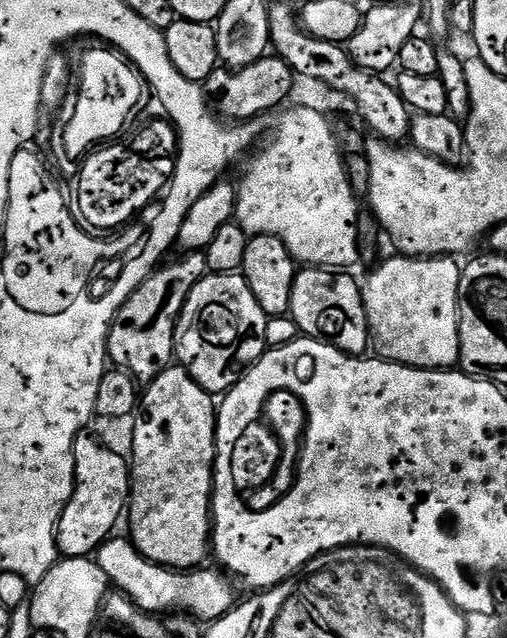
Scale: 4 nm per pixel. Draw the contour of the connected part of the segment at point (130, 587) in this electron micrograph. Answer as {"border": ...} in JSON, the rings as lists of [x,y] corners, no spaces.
{"border":[[[109,538],[96,551],[100,570],[104,570],[107,581],[118,587],[117,591],[125,596],[135,608],[147,614],[169,613],[177,610],[189,614],[195,621],[213,622],[226,616],[236,606],[231,577],[217,567],[202,566],[194,571],[171,570],[162,564],[154,564],[136,550],[133,540]]]}

